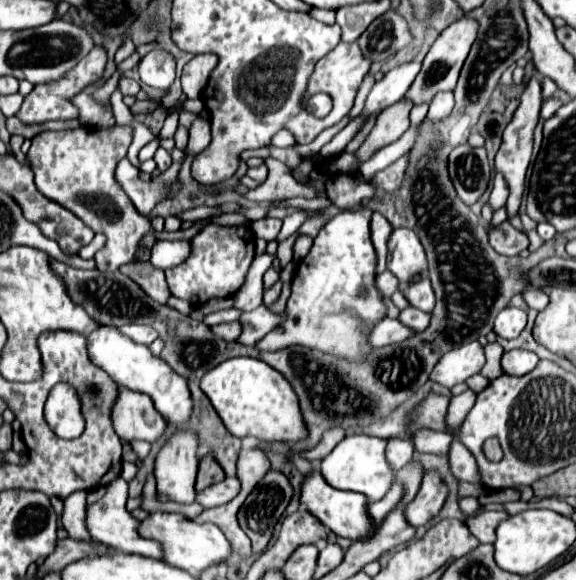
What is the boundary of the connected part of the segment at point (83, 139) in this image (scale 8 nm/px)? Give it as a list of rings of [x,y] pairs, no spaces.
[[[130,126],[42,132],[32,138],[32,146],[26,154],[36,188],[46,198],[74,212],[94,232],[106,234],[106,246],[94,256],[100,272],[116,272],[120,266],[132,262],[138,242],[152,230],[150,220],[136,212],[132,200],[114,178],[116,166],[126,156],[130,142]]]

